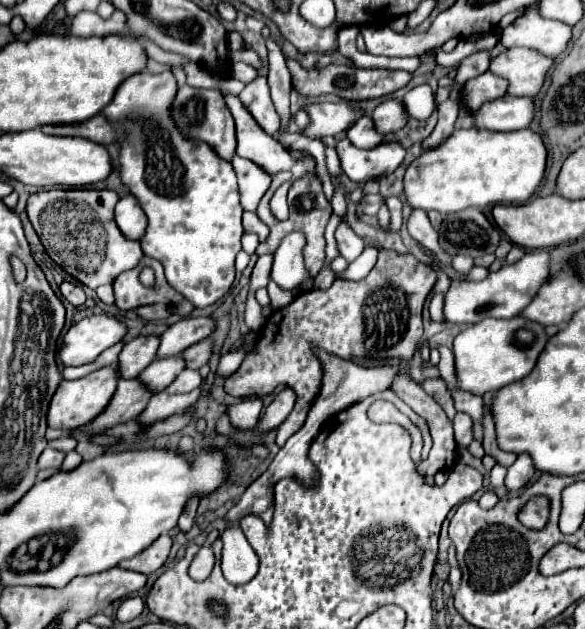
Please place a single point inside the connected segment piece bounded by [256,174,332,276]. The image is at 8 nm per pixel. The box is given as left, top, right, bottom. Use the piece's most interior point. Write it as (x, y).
(309, 212)

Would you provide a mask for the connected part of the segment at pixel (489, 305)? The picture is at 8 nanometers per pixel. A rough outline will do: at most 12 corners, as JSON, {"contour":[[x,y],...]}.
{"contour":[[528,250],[480,282],[452,282],[446,320],[512,318],[548,278],[550,254]]}

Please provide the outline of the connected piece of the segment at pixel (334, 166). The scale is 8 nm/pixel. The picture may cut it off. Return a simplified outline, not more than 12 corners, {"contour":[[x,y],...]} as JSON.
{"contour":[[326,147],[329,174],[338,178],[343,171],[335,148]]}

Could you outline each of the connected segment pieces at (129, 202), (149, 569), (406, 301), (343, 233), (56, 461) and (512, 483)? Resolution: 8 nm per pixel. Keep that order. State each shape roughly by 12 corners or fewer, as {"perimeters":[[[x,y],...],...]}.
{"perimeters":[[[132,194],[116,204],[116,224],[128,238],[144,236],[148,220]],[[162,534],[136,554],[120,562],[124,570],[152,574],[168,558],[170,536]],[[380,248],[358,282],[308,290],[266,322],[226,378],[238,398],[298,394],[276,430],[302,428],[342,358],[414,356],[438,276]],[[346,222],[336,228],[340,256],[354,262],[364,250],[362,238]],[[46,448],[40,454],[38,468],[60,468],[62,452]],[[530,454],[508,468],[506,488],[520,490],[534,476]]]}

